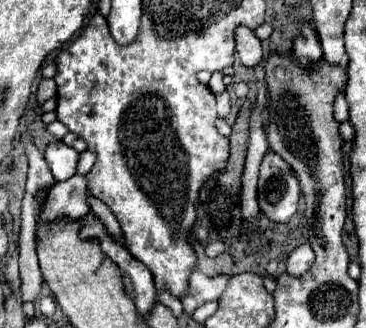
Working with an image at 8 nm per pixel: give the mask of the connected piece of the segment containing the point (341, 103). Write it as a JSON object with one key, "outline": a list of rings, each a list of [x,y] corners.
{"outline":[[[340,93],[340,97],[336,97],[336,101],[334,101],[334,111],[336,111],[336,119],[338,121],[348,121],[348,103],[346,103],[346,99],[344,99],[344,95]]]}

